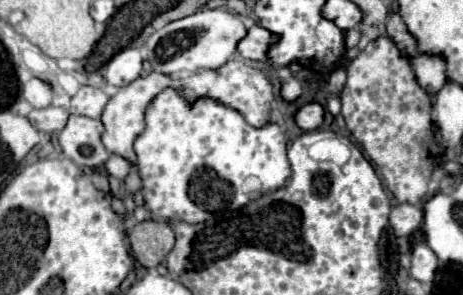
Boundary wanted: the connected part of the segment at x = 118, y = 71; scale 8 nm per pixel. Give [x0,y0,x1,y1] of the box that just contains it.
[105,48,141,86]

